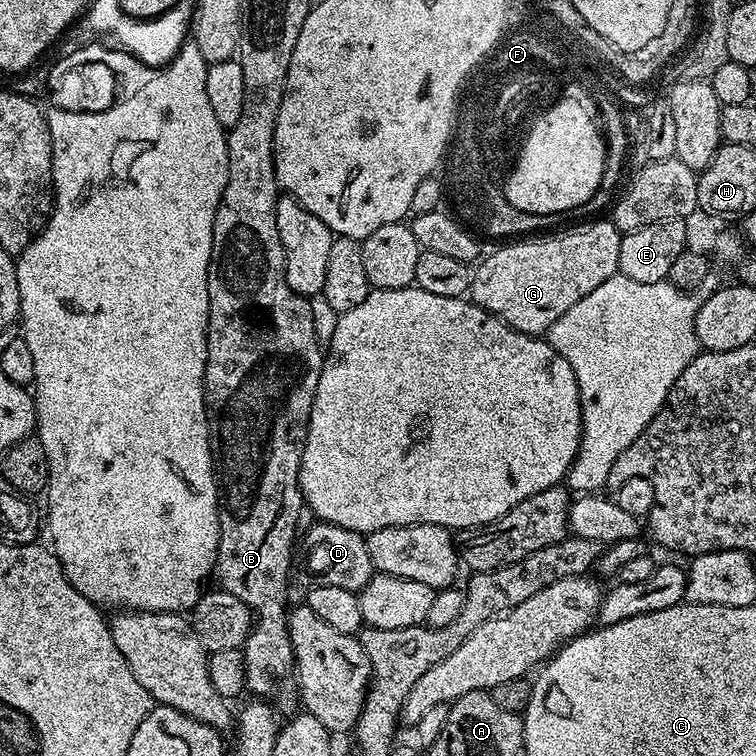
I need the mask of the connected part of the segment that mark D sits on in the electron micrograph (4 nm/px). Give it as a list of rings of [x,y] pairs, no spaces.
[[[313,523],[308,533],[301,535],[294,552],[294,564],[301,568],[312,584],[342,586],[342,590],[360,593],[374,575],[365,537],[354,530],[346,530],[337,524]]]

